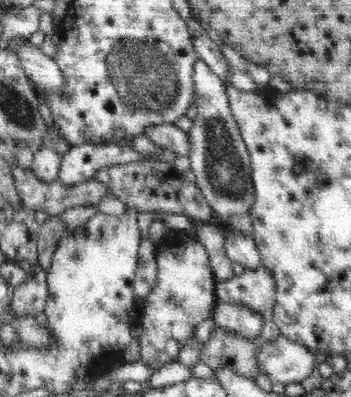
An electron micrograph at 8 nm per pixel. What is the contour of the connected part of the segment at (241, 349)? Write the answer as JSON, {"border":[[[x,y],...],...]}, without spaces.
{"border":[[[214,329],[210,339],[204,344],[201,360],[217,371],[218,367],[228,366],[236,373],[256,379],[258,376],[258,352],[261,343],[247,340],[236,333]]]}

